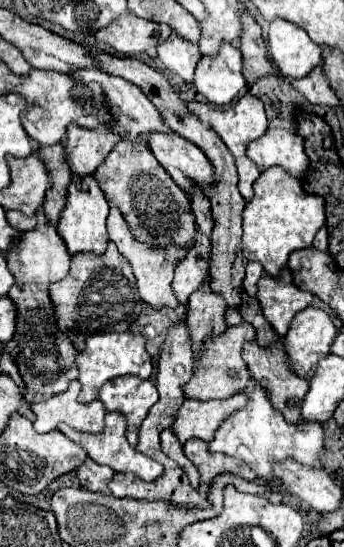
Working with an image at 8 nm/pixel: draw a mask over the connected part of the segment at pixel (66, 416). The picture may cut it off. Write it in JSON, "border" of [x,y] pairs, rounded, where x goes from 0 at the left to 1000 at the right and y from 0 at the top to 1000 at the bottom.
{"border":[[[212,695],[201,709],[183,720],[148,724],[131,735],[90,739],[90,750],[102,753],[108,768],[96,771],[108,790],[154,790],[177,771],[201,775],[206,782],[230,790],[265,790],[294,793],[305,782],[305,742],[299,735],[276,731],[265,739],[224,735],[235,702]]]}

